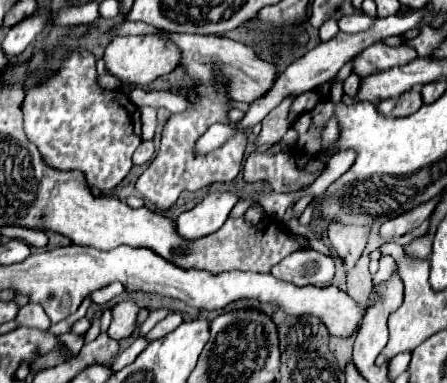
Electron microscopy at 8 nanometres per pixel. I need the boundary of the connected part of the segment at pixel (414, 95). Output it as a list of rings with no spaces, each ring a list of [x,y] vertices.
[[[419,88],[407,90],[407,92],[403,92],[403,96],[399,96],[397,106],[393,108],[393,116],[397,116],[397,118],[399,116],[409,116],[409,114],[417,112],[421,106],[423,106],[423,102],[421,102]]]

